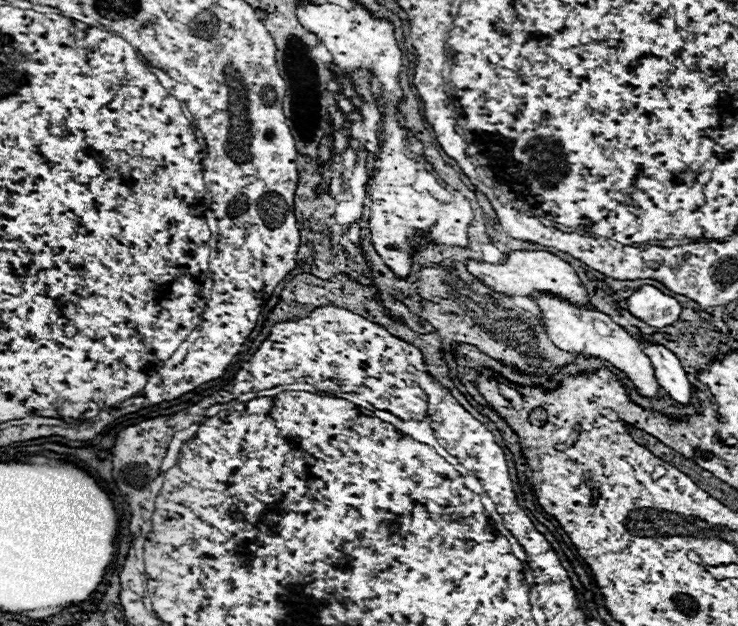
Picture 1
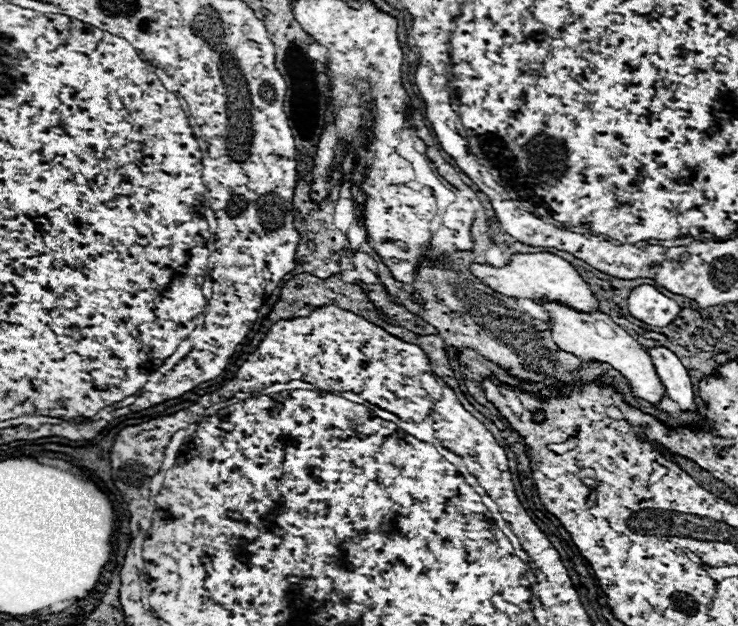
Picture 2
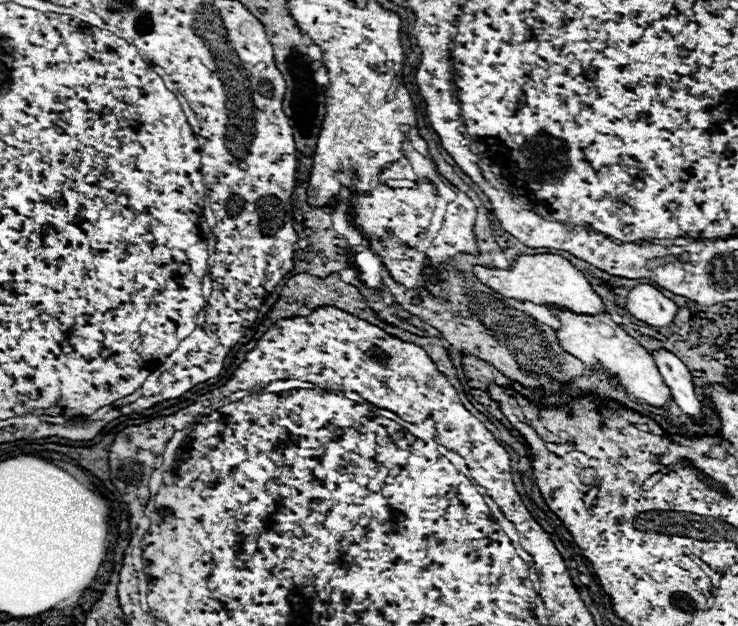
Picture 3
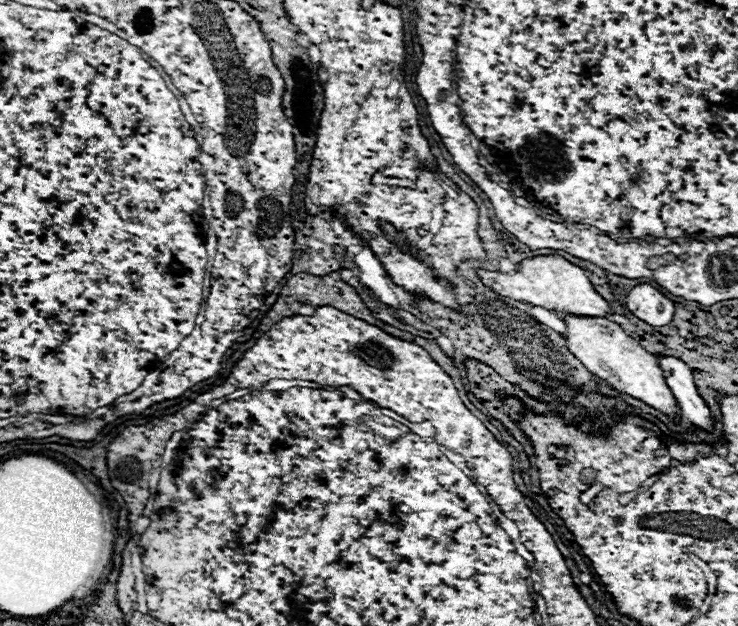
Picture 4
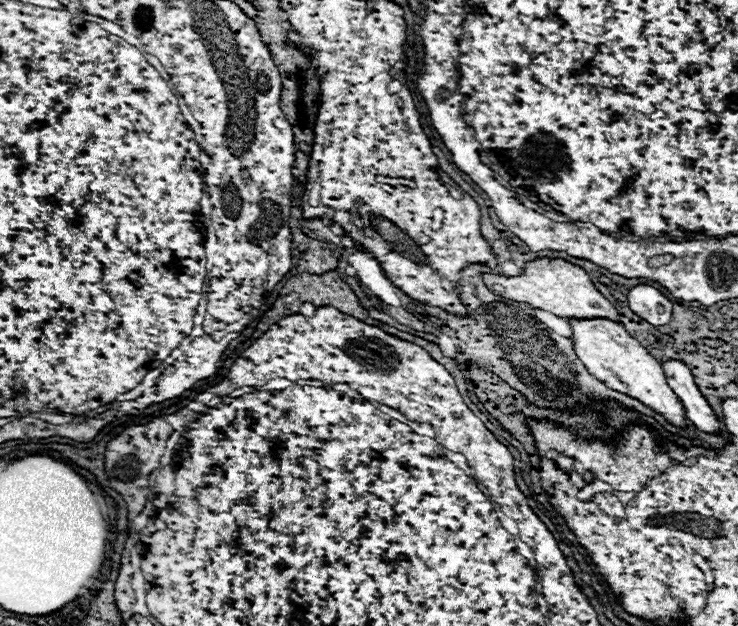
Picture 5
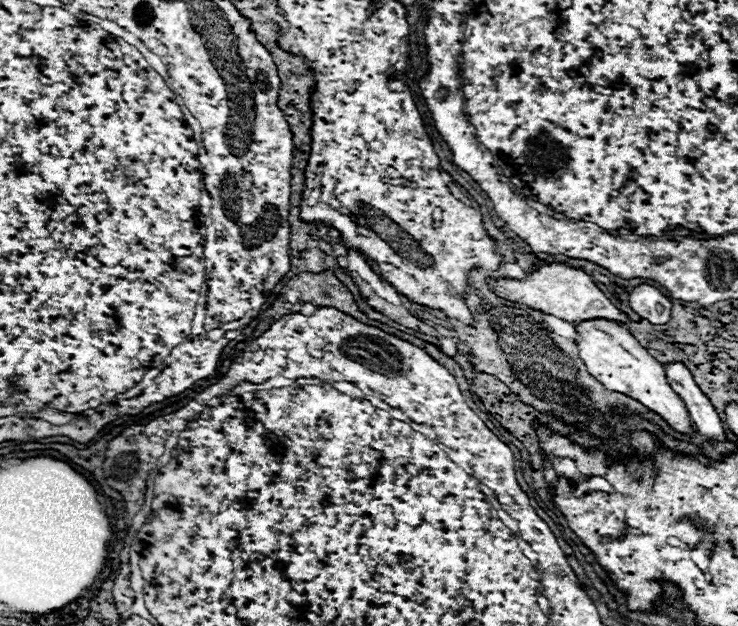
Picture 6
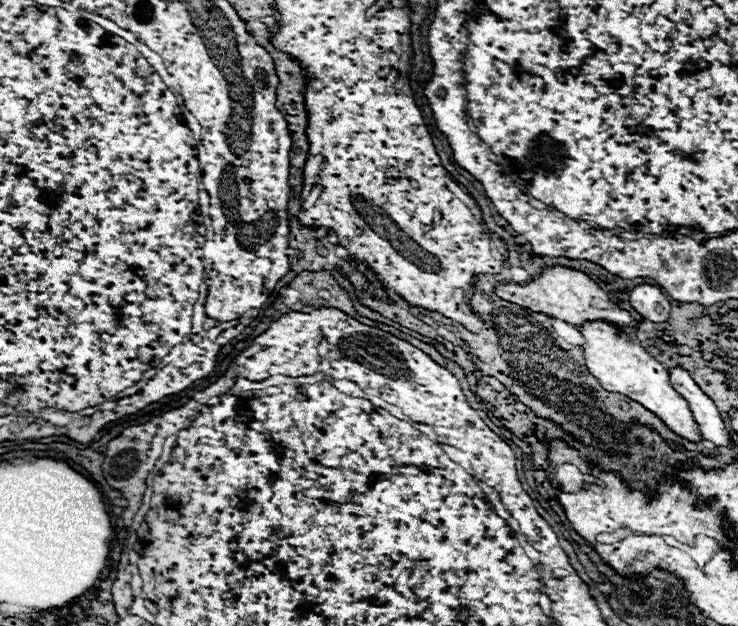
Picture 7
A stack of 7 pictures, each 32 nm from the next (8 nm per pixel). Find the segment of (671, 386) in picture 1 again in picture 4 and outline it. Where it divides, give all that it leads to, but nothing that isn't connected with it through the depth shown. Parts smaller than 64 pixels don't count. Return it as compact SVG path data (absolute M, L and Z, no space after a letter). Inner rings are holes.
M658 356L658 366L660 366L660 370L666 378L666 384L672 390L682 414L688 420L692 420L696 426L712 430L714 424L712 424L710 410L696 390L690 368L674 356Z

